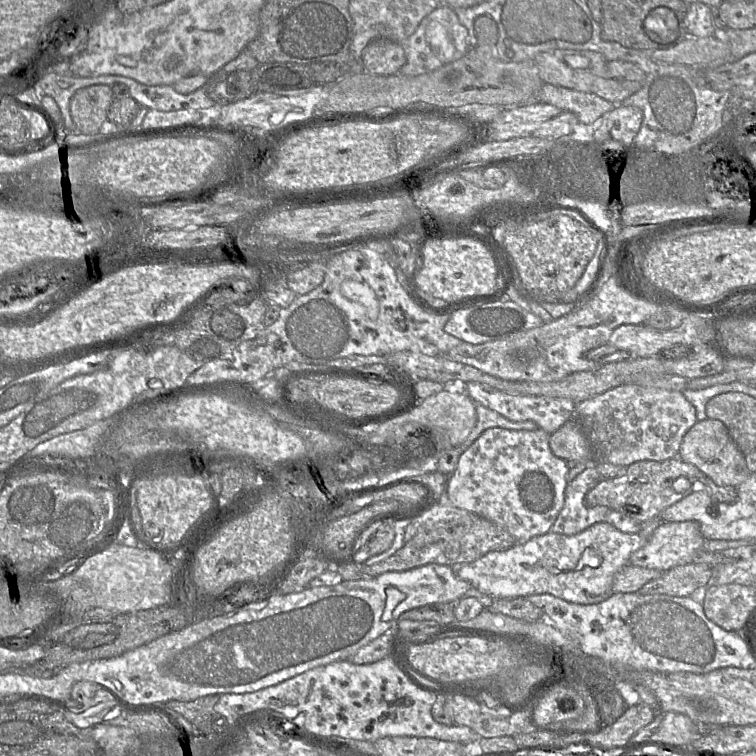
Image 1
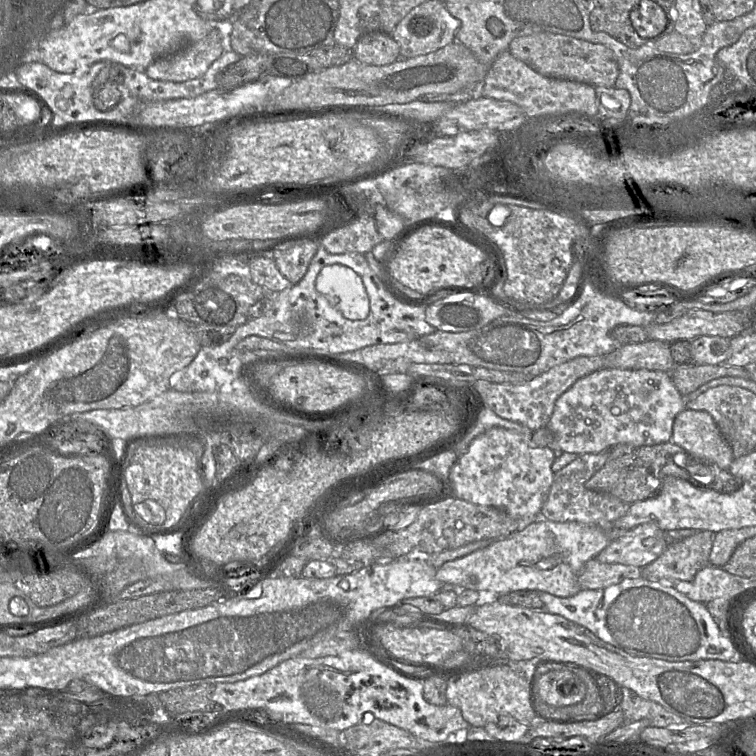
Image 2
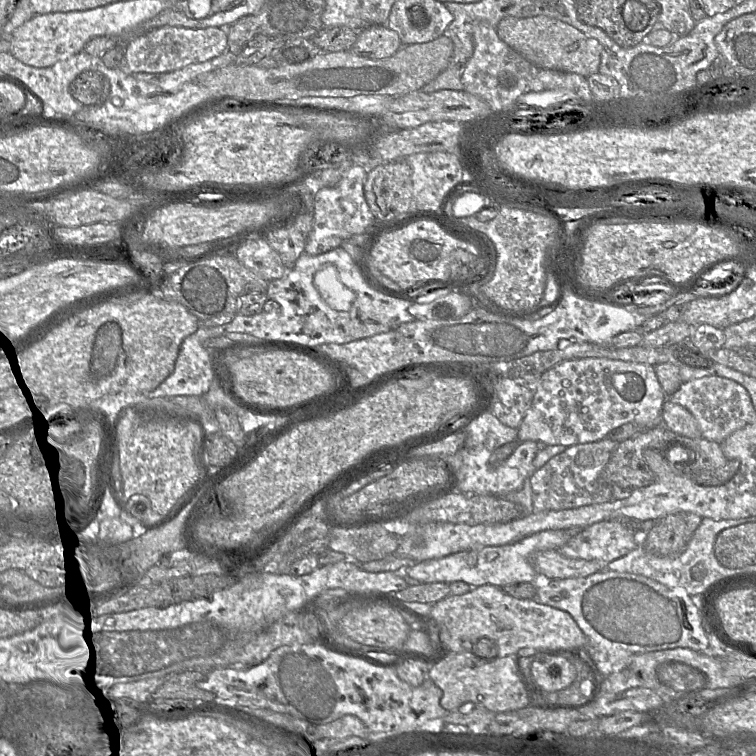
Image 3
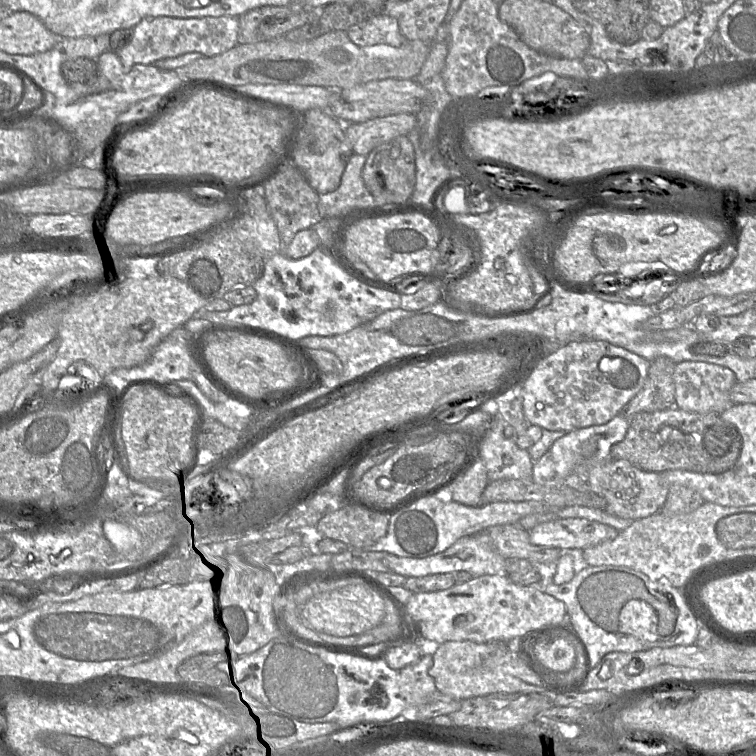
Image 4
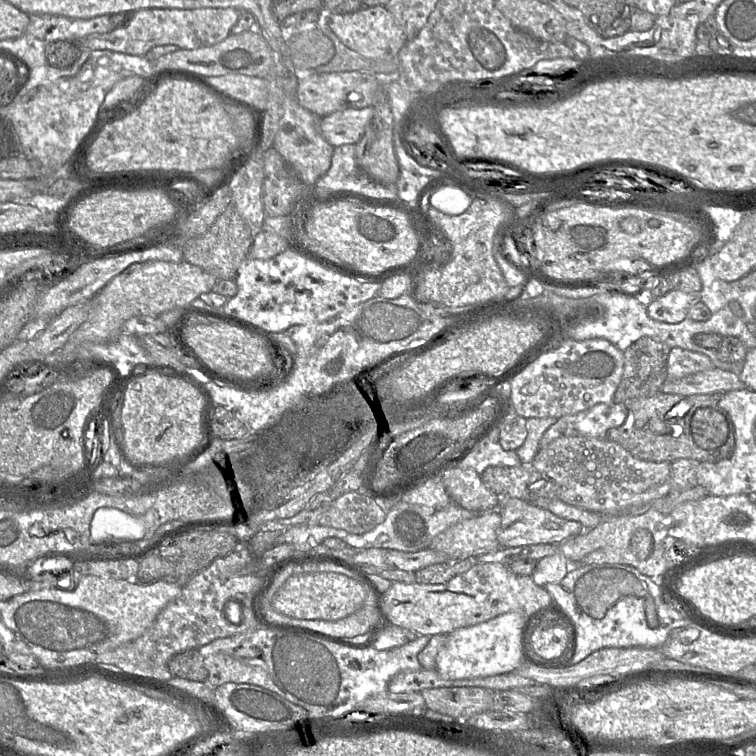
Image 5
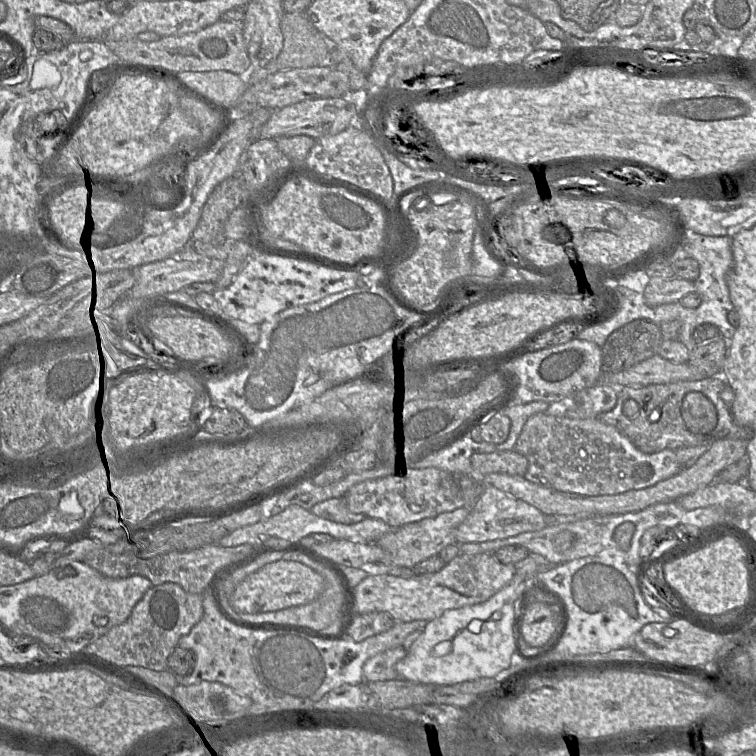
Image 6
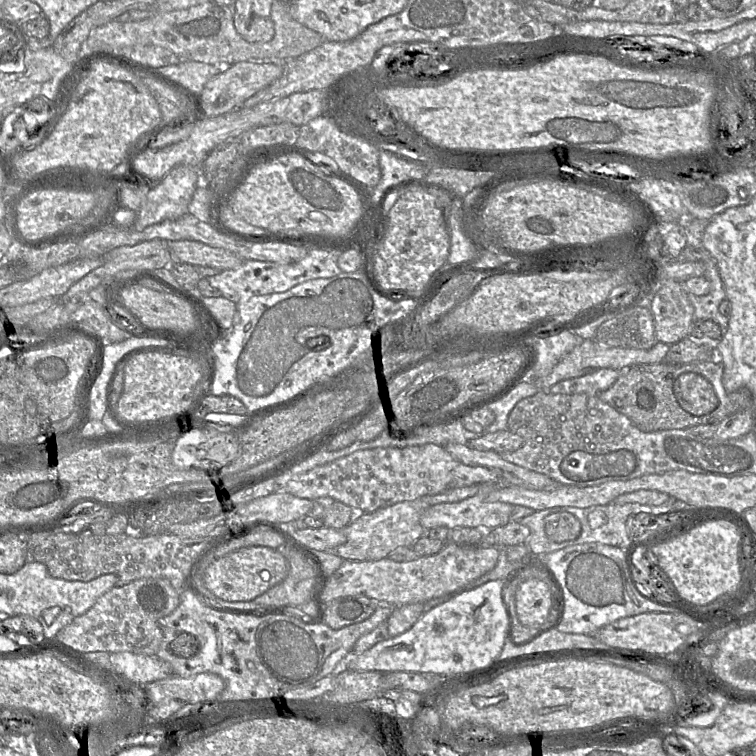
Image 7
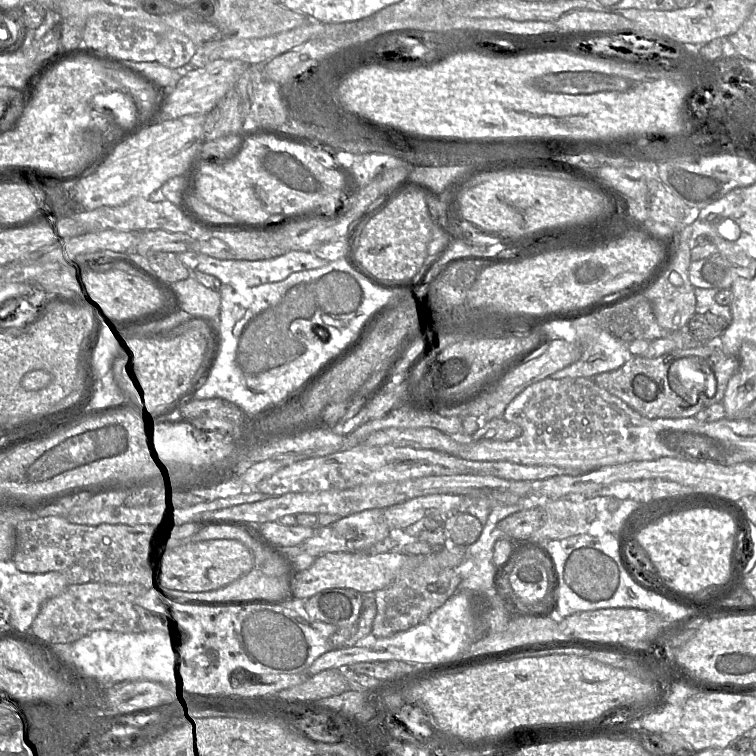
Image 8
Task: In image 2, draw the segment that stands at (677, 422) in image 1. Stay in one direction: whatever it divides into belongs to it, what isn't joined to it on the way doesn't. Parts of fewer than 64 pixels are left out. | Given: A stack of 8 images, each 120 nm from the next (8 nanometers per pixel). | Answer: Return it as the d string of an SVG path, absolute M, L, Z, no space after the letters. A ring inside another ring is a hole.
M601 369L593 372L583 378L576 381L567 391L565 391L556 401L553 413L549 419L547 427L553 432L554 439L550 448L556 453L572 453L577 455L587 454L587 453L601 453L603 451L609 450L611 447L618 444L628 444L634 447L640 446L652 446L657 444L662 444L671 441L673 423L677 414L686 409L686 398L680 394L680 392L675 387L670 374L662 371L655 370L625 370L625 369Z

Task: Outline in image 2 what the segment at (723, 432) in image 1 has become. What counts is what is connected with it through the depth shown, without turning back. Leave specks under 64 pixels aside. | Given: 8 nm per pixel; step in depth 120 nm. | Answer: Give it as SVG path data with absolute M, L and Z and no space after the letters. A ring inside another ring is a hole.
M684 409L675 417L671 441L702 461L729 470L733 450L712 416L703 411Z

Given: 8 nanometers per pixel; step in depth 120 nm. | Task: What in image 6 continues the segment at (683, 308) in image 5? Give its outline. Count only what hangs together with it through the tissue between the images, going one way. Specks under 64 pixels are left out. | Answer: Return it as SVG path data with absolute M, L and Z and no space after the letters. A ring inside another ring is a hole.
M651 277L643 294L650 306L657 307L680 302L683 297L694 291L693 281L681 278Z

